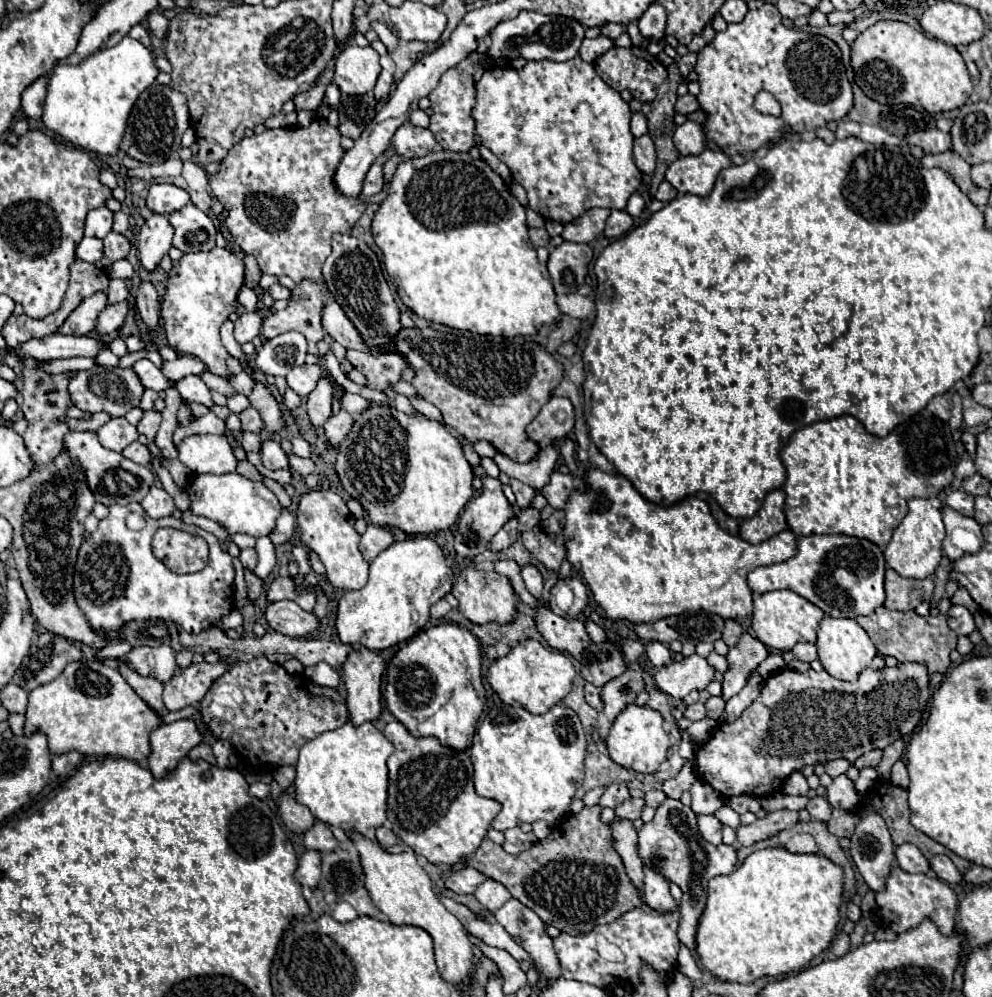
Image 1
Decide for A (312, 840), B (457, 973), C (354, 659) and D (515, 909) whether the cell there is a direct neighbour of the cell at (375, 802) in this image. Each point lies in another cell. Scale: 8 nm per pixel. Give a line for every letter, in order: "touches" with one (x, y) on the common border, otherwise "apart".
A: touches (323, 821)
B: touches (358, 831)
C: touches (359, 723)
D: apart

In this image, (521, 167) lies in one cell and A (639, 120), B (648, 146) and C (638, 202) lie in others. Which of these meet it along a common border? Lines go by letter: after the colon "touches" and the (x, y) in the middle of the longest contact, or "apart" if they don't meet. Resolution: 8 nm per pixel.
A: touches (630, 127)
B: touches (634, 159)
C: touches (629, 198)

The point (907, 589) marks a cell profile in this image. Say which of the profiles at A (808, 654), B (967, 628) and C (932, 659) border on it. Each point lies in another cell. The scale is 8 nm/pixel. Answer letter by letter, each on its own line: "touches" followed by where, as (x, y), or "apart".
A: apart
B: apart
C: touches (897, 610)

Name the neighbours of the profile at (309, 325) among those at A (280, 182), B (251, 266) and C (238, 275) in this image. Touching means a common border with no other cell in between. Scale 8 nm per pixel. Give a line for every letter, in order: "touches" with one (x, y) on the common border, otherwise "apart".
A: touches (309, 278)
B: apart
C: apart

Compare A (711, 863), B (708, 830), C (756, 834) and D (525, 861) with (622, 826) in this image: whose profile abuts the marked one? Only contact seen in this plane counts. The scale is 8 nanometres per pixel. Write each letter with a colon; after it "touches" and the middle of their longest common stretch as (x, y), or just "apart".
A: touches (638, 849)
B: apart
C: apart
D: touches (621, 861)

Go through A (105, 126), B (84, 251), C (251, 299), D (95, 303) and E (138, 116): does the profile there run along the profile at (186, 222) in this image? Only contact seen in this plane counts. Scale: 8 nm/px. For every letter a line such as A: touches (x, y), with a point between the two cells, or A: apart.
A: apart
B: apart
C: apart
D: apart
E: apart

